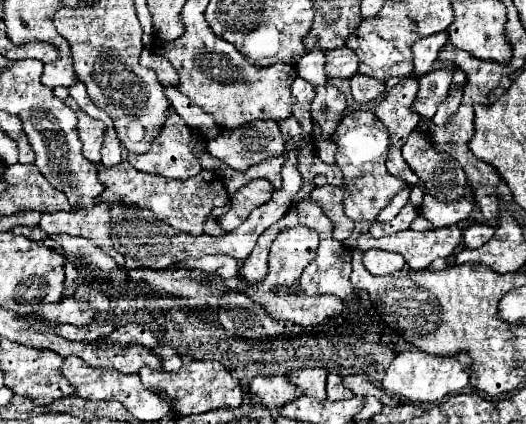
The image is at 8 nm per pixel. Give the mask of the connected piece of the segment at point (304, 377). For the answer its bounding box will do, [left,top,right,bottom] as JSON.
[289,369,325,401]

